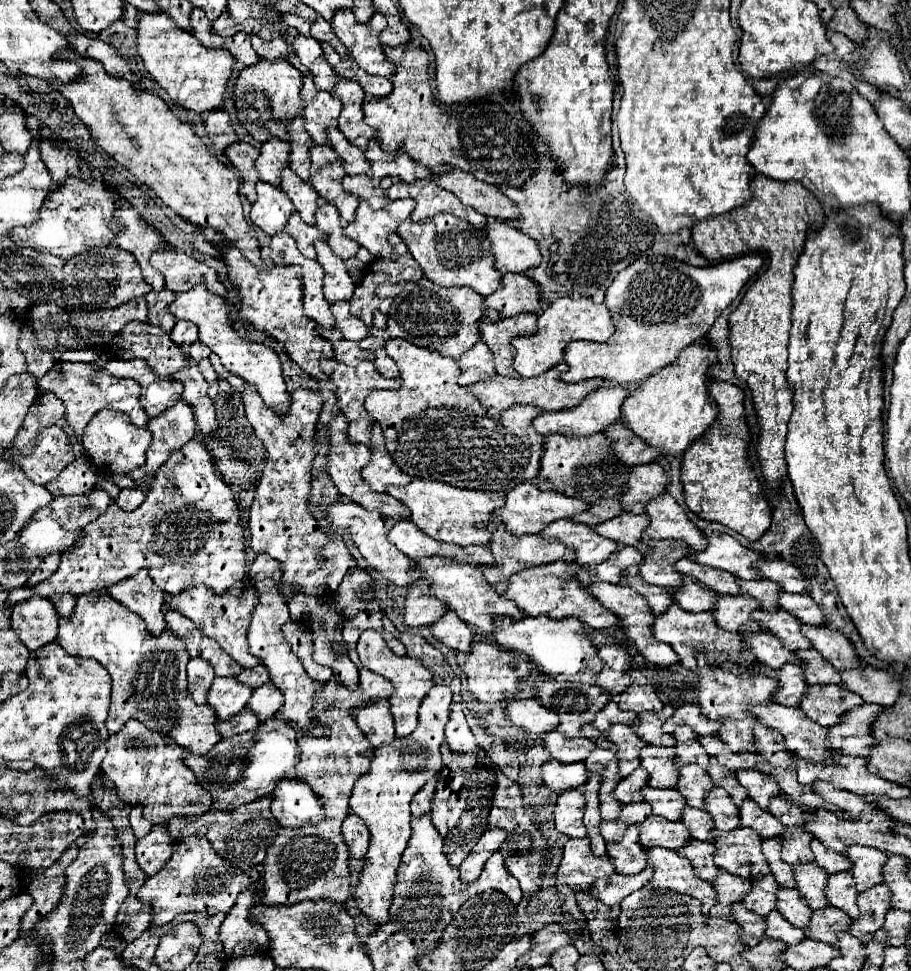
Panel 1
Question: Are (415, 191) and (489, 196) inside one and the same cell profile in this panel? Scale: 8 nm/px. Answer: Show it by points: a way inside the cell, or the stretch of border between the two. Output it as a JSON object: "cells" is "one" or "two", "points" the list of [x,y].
{"cells":"two","points":[[433,178],[439,187],[450,191],[459,198],[461,203],[472,207],[478,212]]}

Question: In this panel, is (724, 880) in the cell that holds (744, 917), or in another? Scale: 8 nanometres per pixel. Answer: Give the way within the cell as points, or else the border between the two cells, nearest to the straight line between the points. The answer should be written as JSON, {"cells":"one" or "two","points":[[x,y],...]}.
{"cells":"two","points":[[733,920],[732,906],[735,903],[743,902]]}

